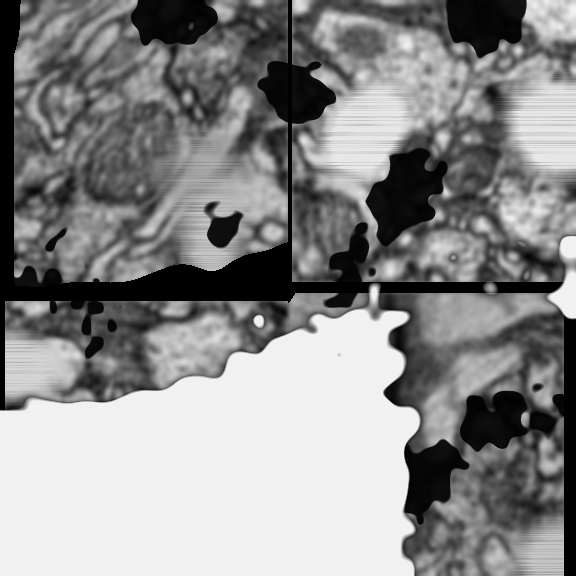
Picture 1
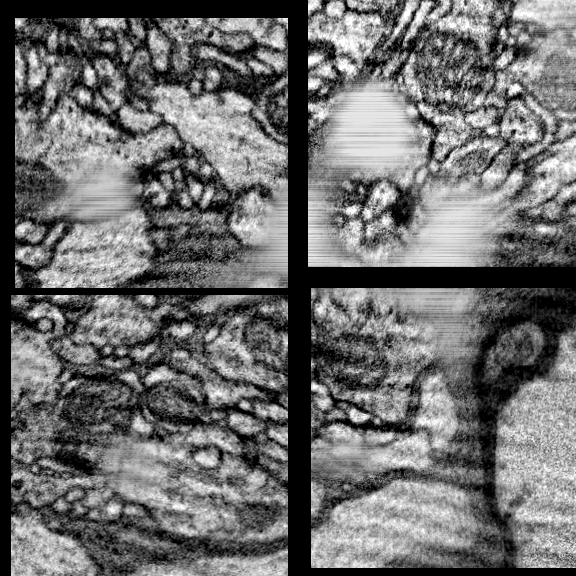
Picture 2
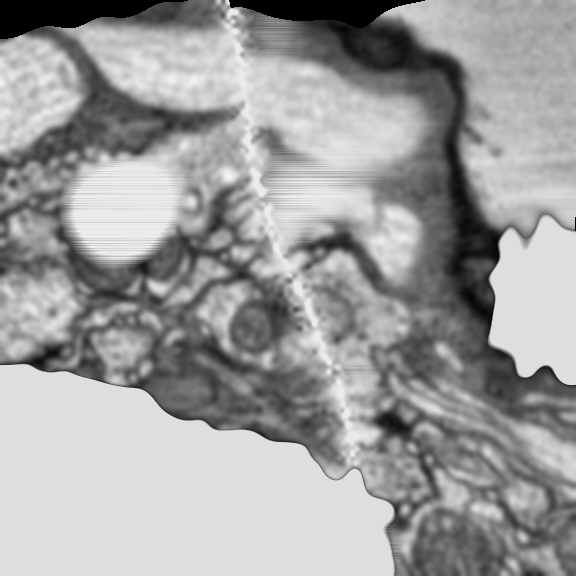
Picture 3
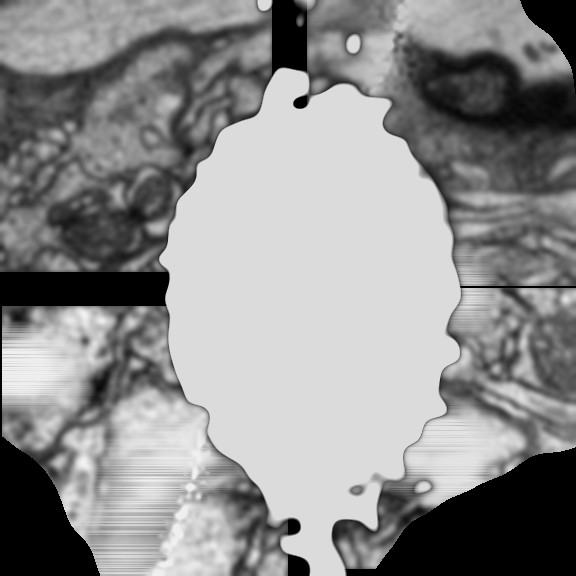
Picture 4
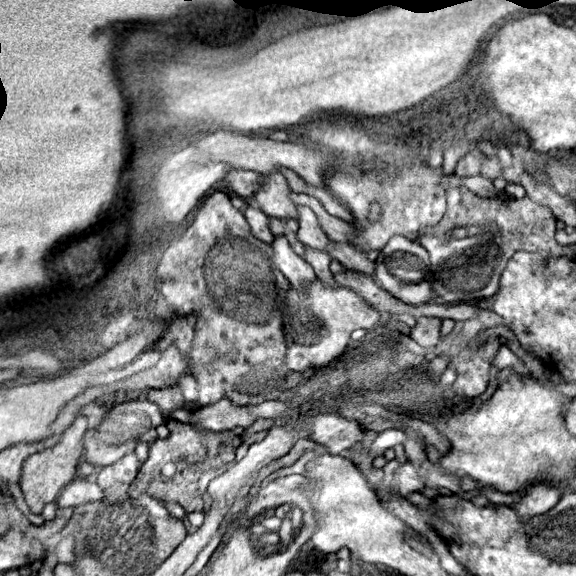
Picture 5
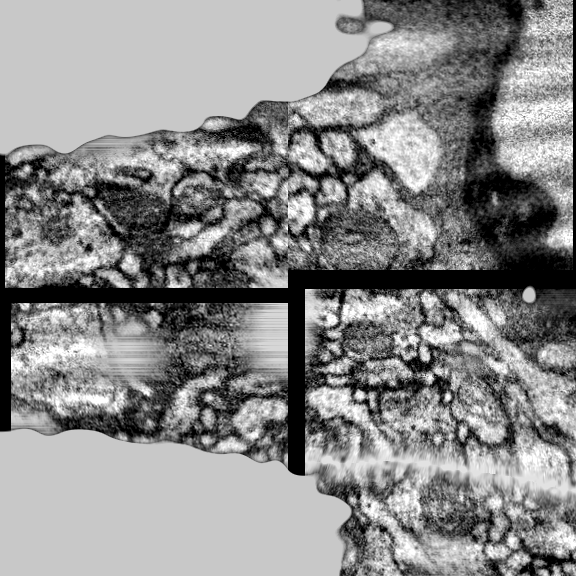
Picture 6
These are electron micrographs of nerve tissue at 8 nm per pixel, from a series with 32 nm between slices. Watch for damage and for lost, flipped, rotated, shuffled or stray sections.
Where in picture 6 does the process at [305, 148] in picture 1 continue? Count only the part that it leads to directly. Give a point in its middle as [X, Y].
[299, 211]

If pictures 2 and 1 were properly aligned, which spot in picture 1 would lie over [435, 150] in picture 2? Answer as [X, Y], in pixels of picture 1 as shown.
[166, 57]

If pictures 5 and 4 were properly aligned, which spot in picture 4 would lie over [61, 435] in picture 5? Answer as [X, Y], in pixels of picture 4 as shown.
[569, 244]

